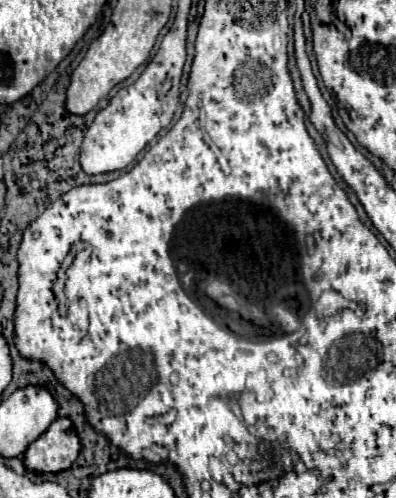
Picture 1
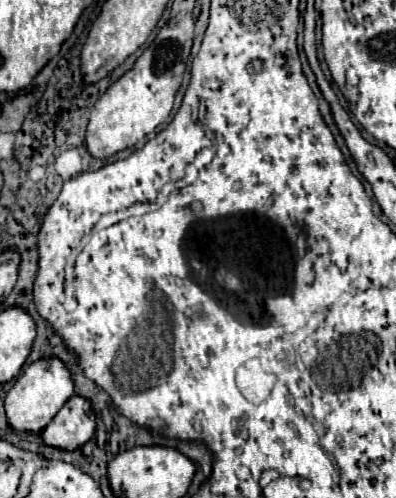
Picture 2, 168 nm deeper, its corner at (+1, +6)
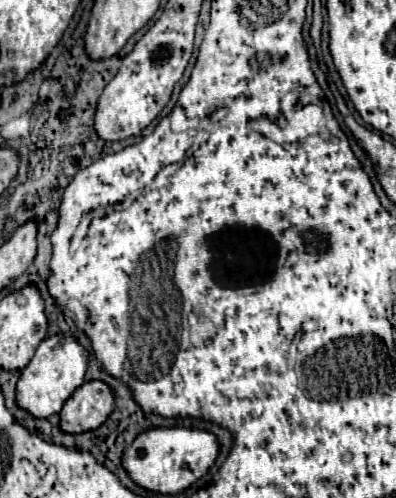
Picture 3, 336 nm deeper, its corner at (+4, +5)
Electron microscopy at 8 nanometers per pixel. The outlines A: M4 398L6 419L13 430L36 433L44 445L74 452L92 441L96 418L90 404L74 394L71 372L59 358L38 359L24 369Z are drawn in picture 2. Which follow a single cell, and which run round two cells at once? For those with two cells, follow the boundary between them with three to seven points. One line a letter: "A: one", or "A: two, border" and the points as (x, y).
A: two, border (74, 395), (58, 409), (40, 431), (40, 434)

